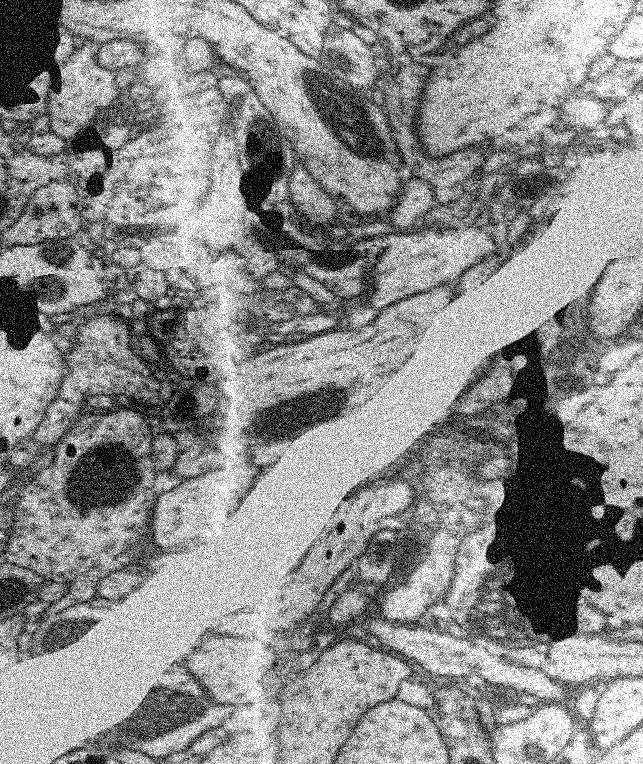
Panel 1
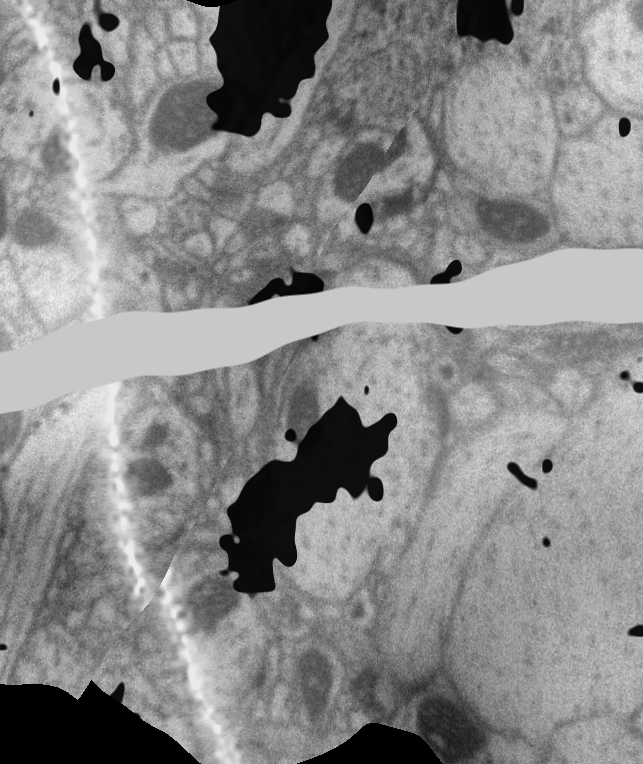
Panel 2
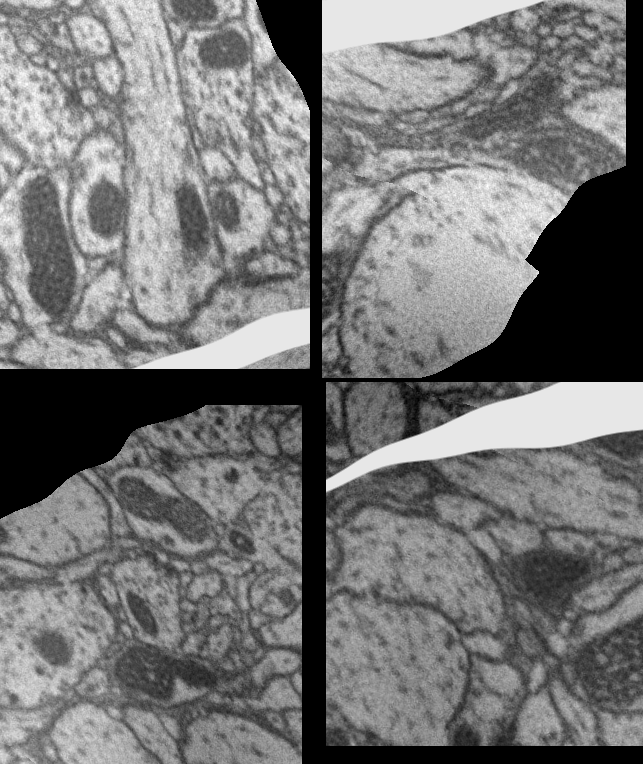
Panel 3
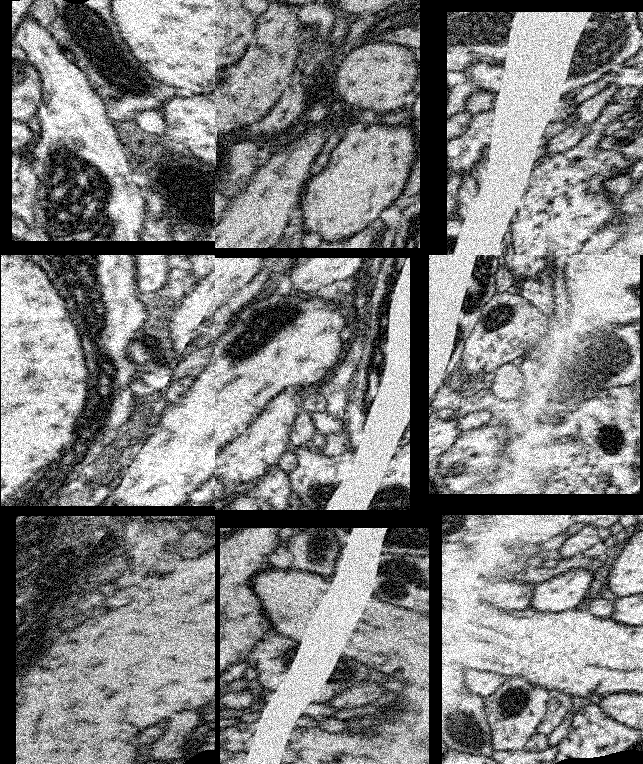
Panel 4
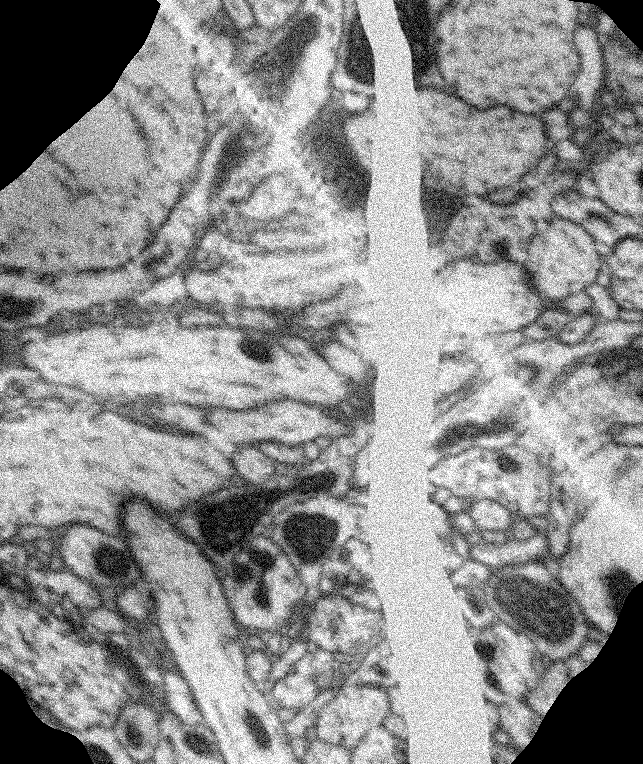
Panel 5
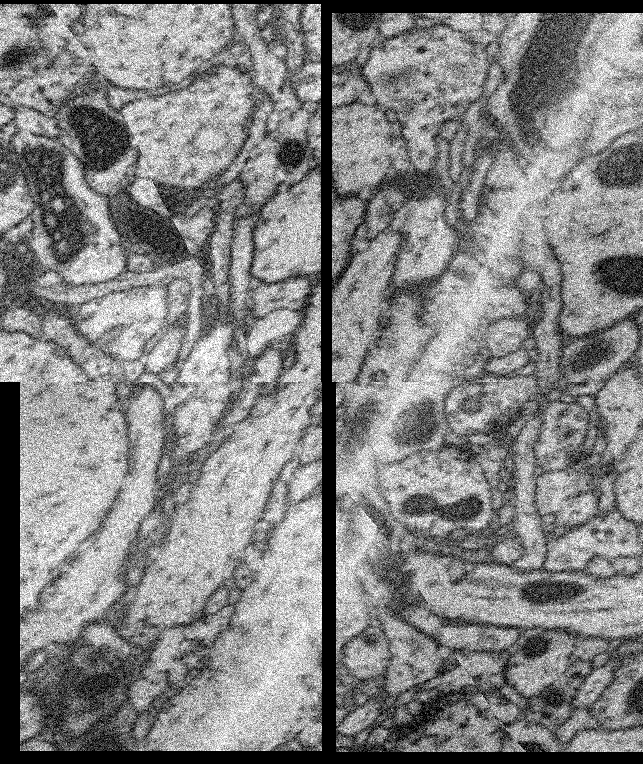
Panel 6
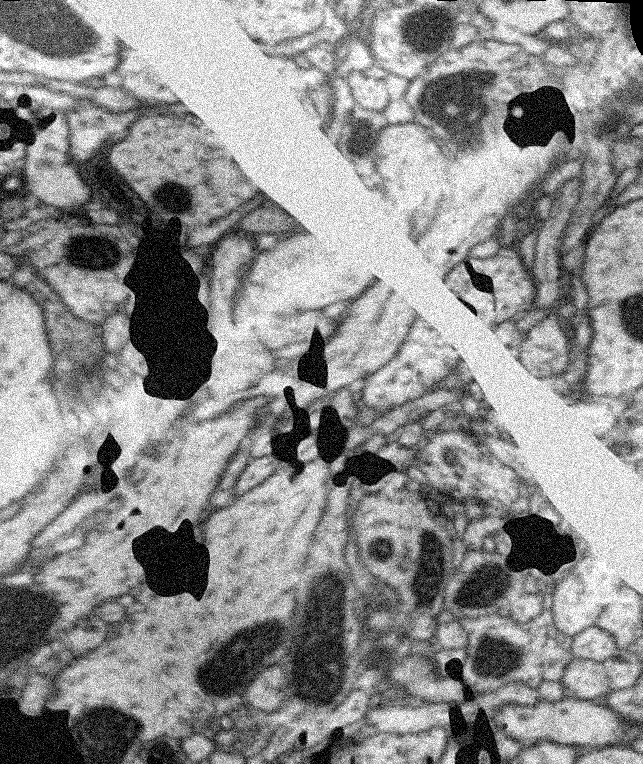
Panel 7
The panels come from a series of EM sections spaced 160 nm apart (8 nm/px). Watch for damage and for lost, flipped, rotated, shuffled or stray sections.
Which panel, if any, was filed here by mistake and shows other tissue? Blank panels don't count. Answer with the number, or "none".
2

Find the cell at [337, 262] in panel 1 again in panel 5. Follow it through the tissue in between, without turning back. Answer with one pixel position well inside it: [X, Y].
[314, 533]

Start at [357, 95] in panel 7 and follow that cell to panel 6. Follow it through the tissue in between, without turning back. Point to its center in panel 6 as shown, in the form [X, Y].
[316, 82]

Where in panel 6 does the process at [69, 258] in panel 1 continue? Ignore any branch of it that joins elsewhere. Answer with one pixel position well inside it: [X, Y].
[584, 363]

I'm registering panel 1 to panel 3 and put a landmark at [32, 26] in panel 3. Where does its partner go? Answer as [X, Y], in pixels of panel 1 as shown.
[109, 129]

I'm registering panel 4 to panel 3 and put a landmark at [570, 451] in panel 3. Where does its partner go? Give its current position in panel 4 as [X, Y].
[276, 263]

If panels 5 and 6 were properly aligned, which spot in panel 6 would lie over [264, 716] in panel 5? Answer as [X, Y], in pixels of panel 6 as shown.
[558, 576]

